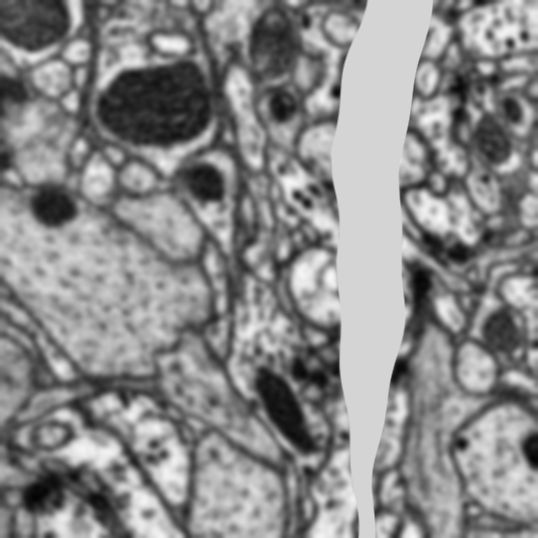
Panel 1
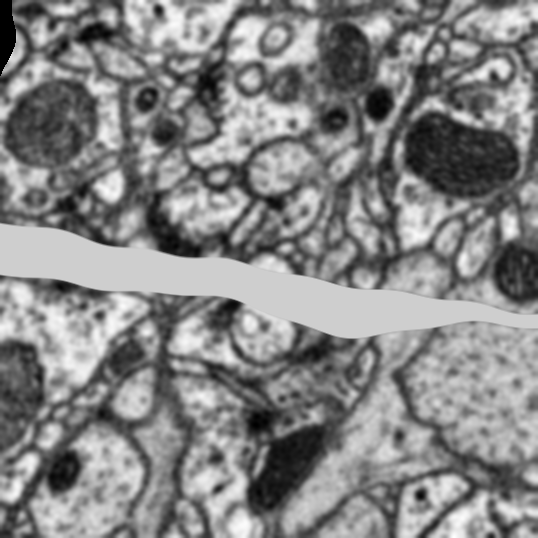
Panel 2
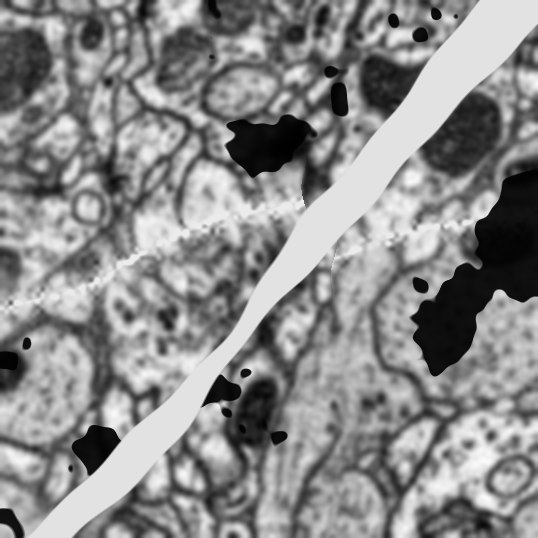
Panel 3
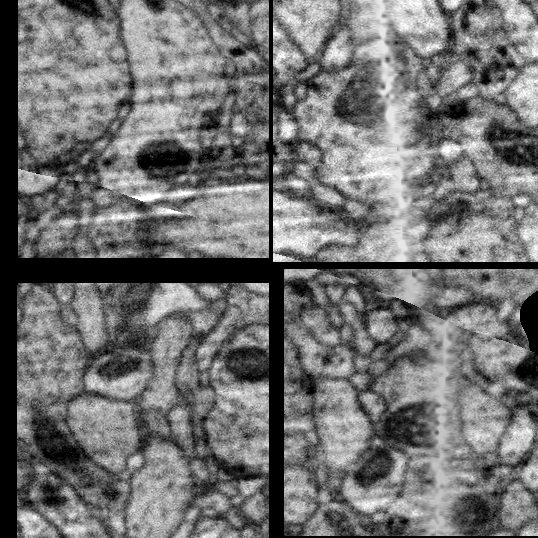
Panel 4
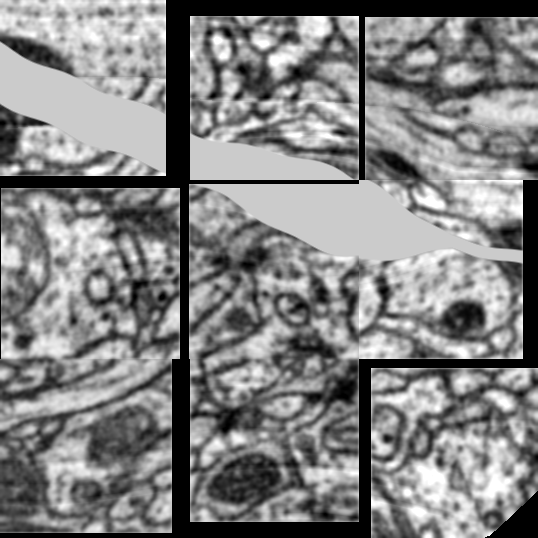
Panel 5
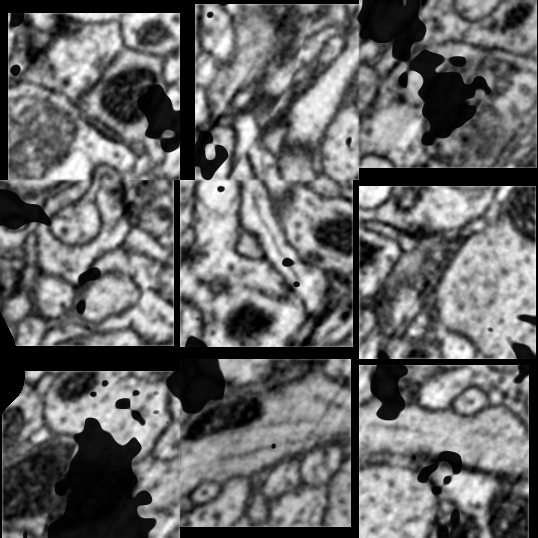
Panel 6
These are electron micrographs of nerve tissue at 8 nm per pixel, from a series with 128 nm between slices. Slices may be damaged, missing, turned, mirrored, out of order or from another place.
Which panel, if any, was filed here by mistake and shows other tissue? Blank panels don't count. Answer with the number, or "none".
4

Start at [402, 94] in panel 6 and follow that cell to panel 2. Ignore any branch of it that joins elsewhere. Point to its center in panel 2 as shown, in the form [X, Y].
[246, 122]

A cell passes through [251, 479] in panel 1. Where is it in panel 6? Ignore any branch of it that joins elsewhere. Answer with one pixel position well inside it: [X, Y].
[379, 517]

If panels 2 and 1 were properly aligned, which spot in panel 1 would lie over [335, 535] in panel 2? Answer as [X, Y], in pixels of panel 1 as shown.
[237, 483]

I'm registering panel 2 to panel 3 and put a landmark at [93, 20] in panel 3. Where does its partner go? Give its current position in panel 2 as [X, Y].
[149, 85]

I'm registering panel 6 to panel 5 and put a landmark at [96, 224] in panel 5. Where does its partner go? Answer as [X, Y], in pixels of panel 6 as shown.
[413, 227]

